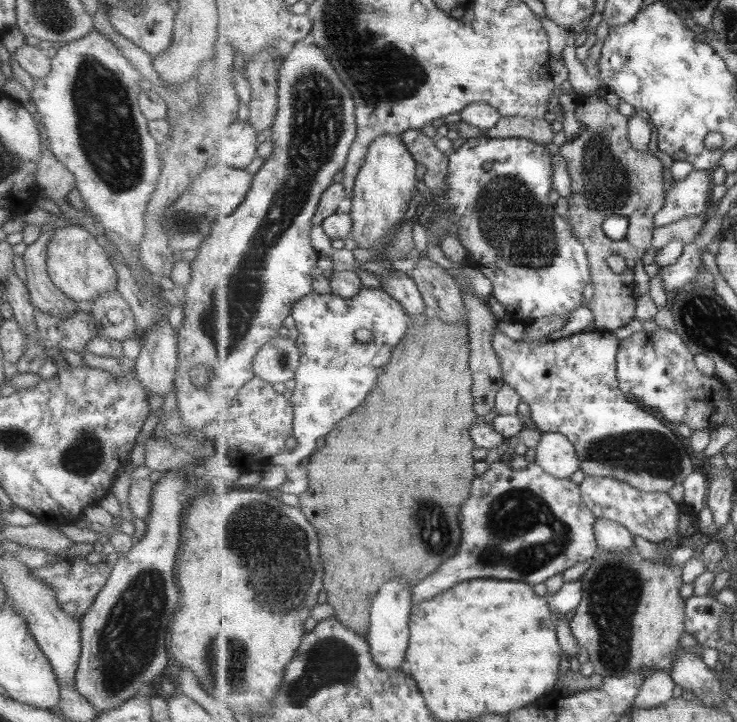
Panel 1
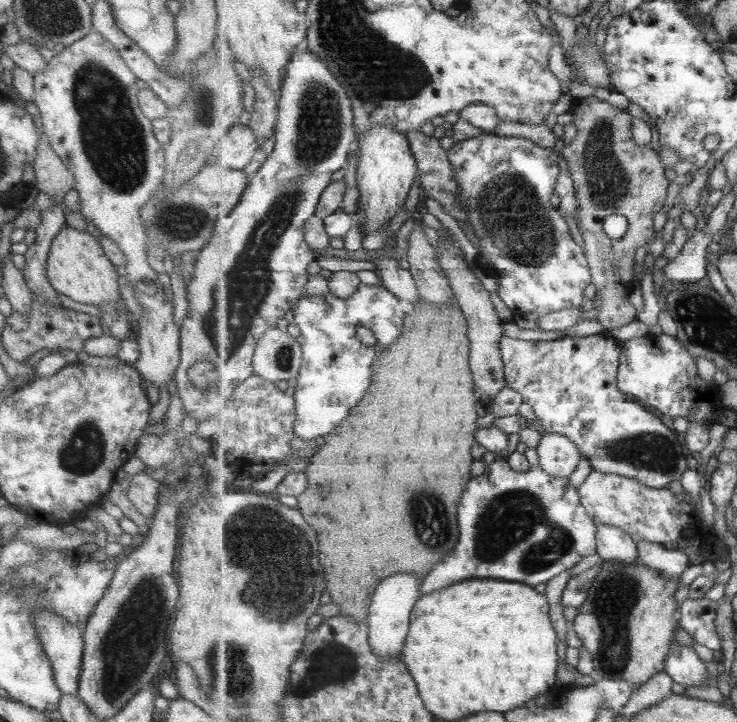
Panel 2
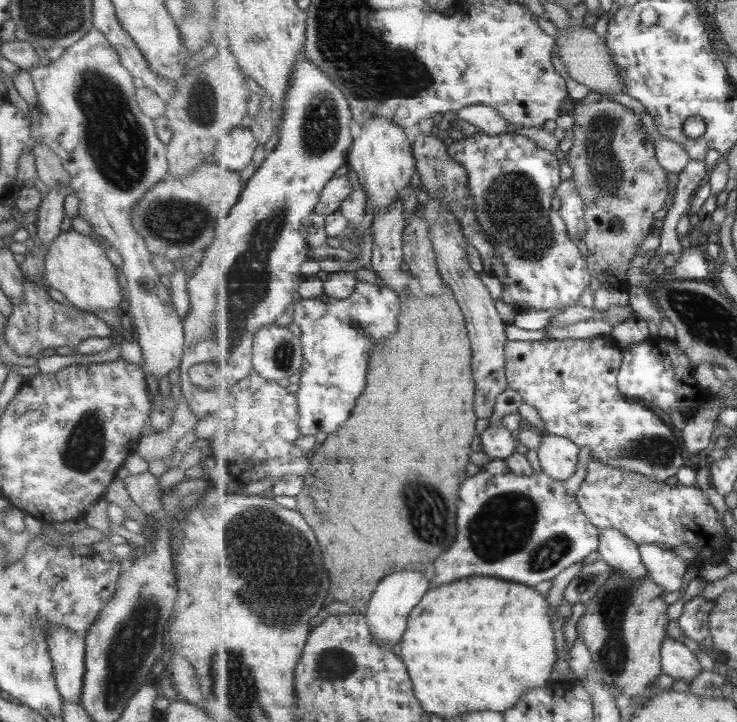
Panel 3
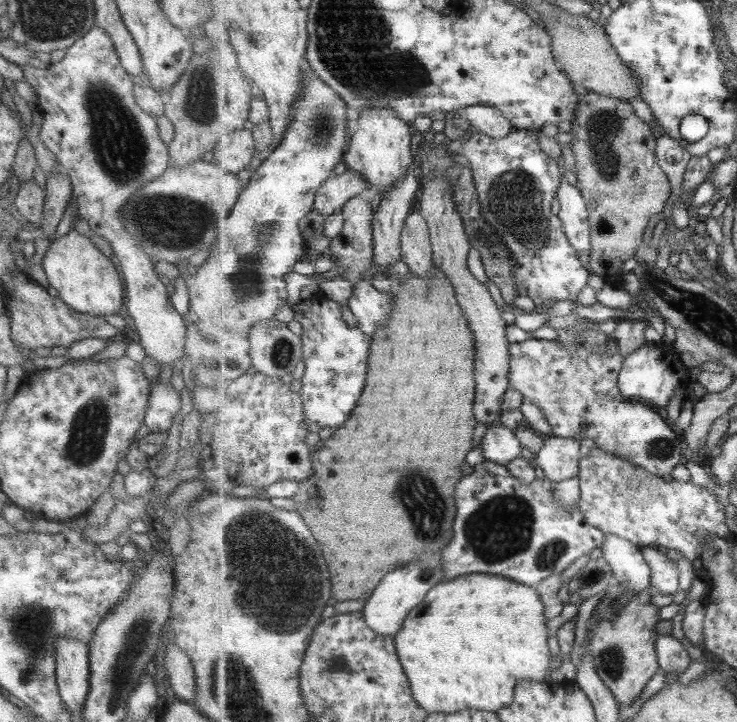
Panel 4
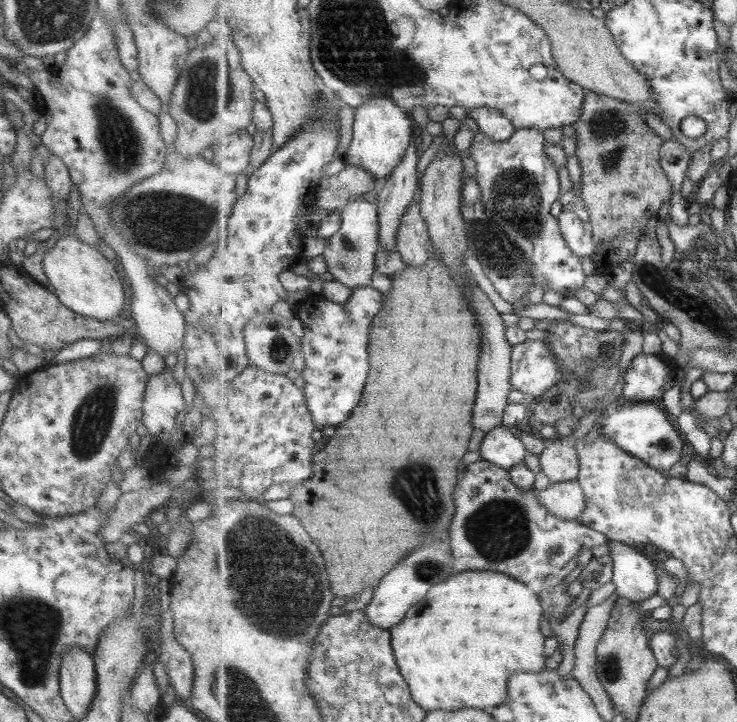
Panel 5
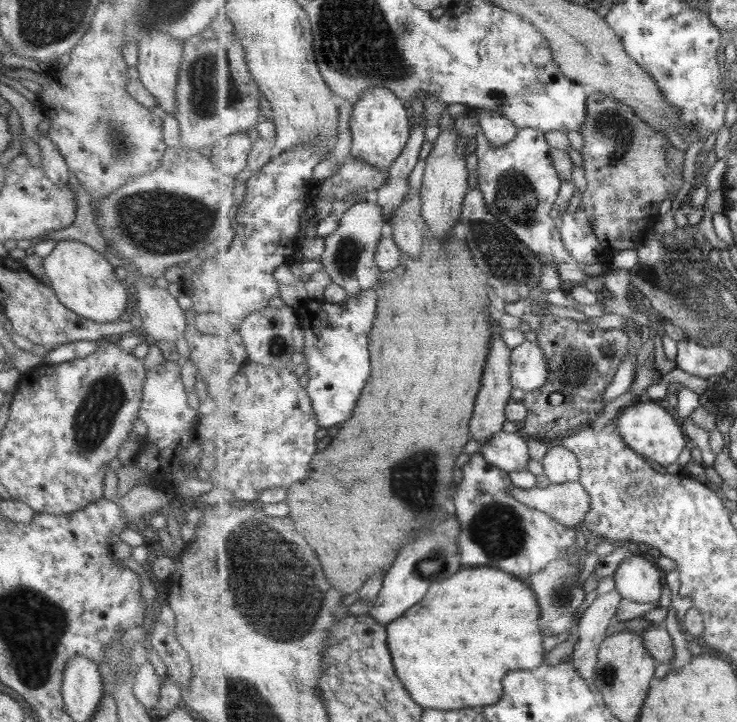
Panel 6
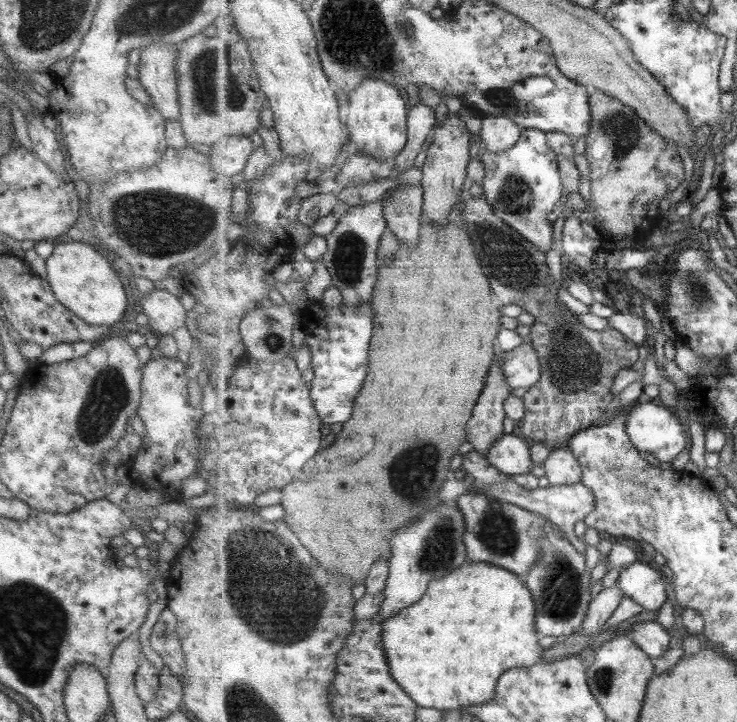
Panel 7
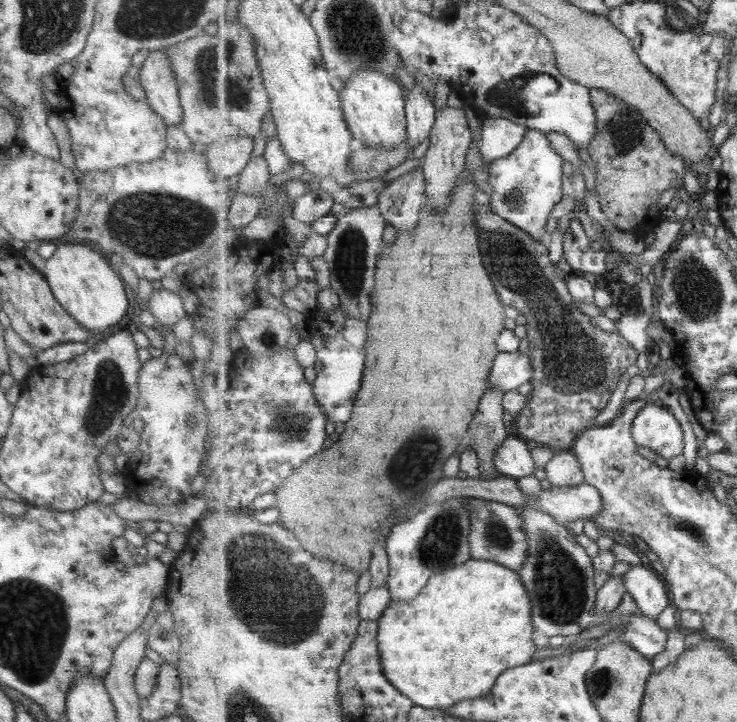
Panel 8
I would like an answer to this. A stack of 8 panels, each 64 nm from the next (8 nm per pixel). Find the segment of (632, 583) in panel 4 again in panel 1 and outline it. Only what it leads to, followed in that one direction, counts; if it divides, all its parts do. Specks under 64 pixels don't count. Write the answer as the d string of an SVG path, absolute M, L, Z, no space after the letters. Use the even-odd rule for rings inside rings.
M599 518L596 522L596 539L598 550L603 552L629 552L636 546L634 534L625 525L607 518Z

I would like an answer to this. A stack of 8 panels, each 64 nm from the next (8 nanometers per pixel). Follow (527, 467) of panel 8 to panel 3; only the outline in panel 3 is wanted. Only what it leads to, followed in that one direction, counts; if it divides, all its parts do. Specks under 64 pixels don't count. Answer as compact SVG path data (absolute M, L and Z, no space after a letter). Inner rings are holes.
M508 386L497 398L496 411L490 425L479 435L488 457L495 460L507 460L517 452L518 441L501 422L511 414L517 414L524 400L520 392Z

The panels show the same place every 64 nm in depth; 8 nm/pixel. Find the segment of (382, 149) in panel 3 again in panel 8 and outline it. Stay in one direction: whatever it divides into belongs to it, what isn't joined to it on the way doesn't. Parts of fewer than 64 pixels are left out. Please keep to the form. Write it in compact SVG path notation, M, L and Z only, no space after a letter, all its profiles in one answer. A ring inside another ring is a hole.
M367 67L357 71L353 79L349 79L340 92L340 99L344 105L344 115L349 129L353 133L353 138L363 141L368 147L381 147L381 149L391 149L405 142L408 138L408 116L406 112L407 100L403 85L397 79L385 75L384 72Z

